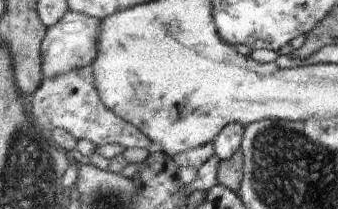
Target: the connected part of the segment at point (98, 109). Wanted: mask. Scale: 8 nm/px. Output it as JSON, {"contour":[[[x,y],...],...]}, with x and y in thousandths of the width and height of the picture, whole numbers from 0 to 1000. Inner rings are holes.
{"contour":[[[272,321],[240,330],[213,330],[210,344],[180,354],[178,364],[136,368],[127,378],[127,397],[92,450],[92,536],[98,560],[112,579],[115,608],[124,622],[180,612],[198,622],[216,641],[222,665],[263,665],[275,675],[281,694],[302,699],[314,684],[322,694],[361,694],[373,713],[379,703],[426,703],[438,708],[450,684],[447,665],[435,656],[414,617],[405,617],[388,589],[373,584],[367,565],[352,560],[331,526],[320,522],[320,507],[299,483],[293,431],[284,421],[284,383],[272,364]]]}

